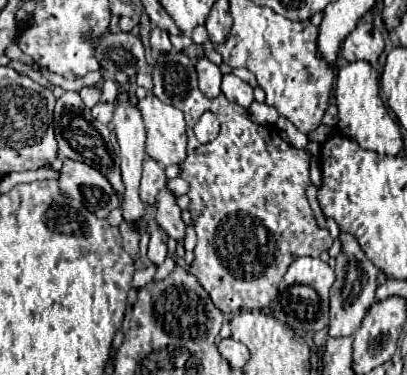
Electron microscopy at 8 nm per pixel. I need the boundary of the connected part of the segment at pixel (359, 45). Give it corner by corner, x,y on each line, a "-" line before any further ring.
368,21
356,25
356,29
342,43
342,57
346,61
368,61
372,67
378,65
378,57
384,51
382,33

